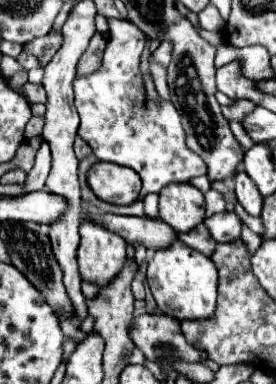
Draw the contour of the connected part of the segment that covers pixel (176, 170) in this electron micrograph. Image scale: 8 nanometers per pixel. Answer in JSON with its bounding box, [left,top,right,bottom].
[74,18,204,200]

